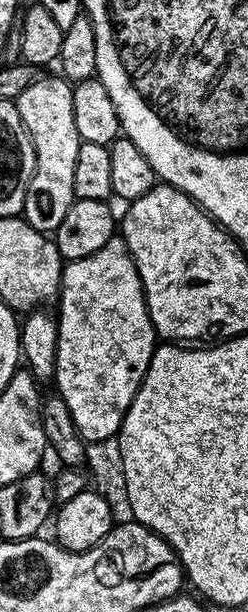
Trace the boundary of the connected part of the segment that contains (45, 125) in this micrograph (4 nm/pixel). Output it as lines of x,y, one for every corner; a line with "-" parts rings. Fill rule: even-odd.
46,73
32,81
16,100
20,121
26,126
34,146
34,176
28,181
22,215
32,229
47,233
57,232
60,221
64,221
64,213
68,213
74,203
76,153
80,153
83,142
76,133
72,114
74,88
65,78
55,75

